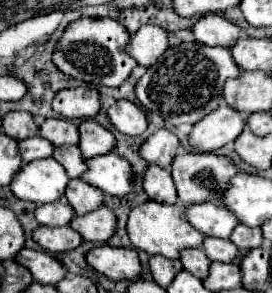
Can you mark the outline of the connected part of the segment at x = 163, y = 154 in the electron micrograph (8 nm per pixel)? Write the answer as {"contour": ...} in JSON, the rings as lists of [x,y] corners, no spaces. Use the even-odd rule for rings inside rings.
{"contour":[[[159,129],[155,135],[151,135],[143,147],[141,147],[141,157],[151,163],[151,165],[159,165],[169,169],[173,163],[173,157],[179,151],[179,139],[175,133],[171,133],[169,129]]]}

